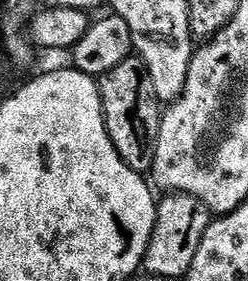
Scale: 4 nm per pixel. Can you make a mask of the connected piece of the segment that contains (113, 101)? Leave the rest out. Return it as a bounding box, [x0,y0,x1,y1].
[98,57,162,172]

